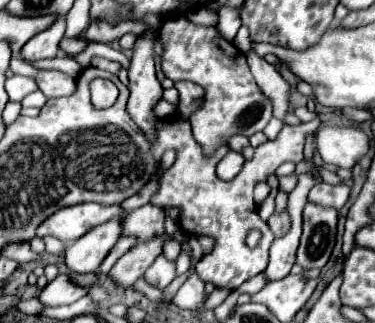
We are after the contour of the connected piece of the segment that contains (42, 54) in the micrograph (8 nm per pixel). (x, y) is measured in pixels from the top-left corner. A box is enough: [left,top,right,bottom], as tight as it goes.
[22,17,66,61]

